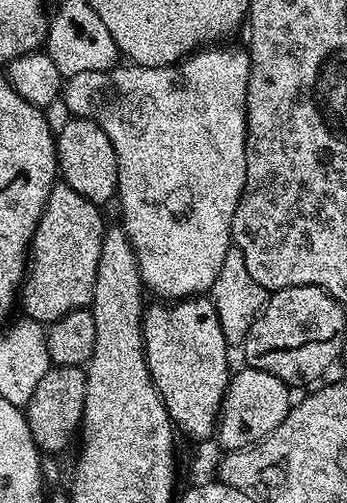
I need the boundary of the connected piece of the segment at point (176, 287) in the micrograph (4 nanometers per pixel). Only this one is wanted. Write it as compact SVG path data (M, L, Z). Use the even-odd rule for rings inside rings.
M205 46L193 52L192 55L185 56L180 63L172 64L169 68L142 68L139 66L127 66L128 68L124 68L125 66L117 66L111 68L108 72L95 72L94 70L89 70L87 74L74 74L63 81L62 99L65 106L67 106L71 112L71 115L82 120L92 120L98 126L102 126L106 138L110 138L110 146L114 146L114 154L118 162L118 201L120 200L120 216L124 219L124 221L122 221L122 227L124 233L128 235L129 242L132 243L133 250L136 251L141 282L143 282L145 289L147 289L149 293L153 292L153 294L156 295L153 297L159 298L164 302L175 302L185 298L195 298L201 294L207 293L209 289L211 289L212 283L218 278L218 270L222 270L222 262L226 262L226 250L233 247L232 219L234 218L234 210L238 206L240 195L242 194L244 183L246 182L246 110L244 107L246 106L246 86L250 78L250 58L243 47L224 47L228 46Z

